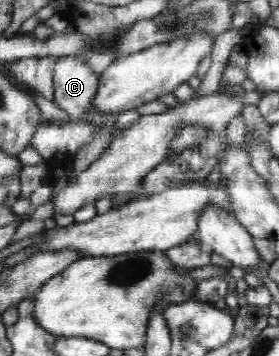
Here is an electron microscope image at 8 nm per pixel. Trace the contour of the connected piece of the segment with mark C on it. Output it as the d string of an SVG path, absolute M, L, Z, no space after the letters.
M78 56L58 59L53 70L53 102L76 120L92 111L91 103L98 93L99 77Z

